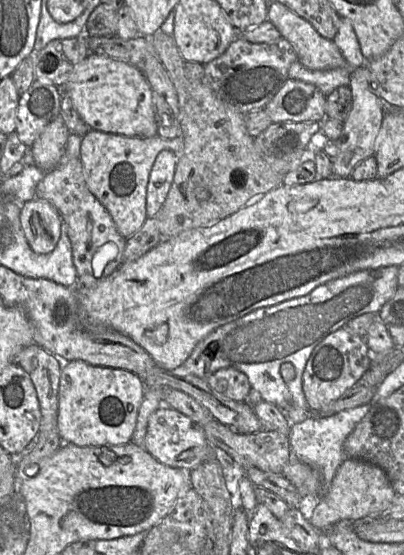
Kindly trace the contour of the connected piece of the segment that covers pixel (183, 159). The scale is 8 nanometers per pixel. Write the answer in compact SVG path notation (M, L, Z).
M160 29L150 40L155 52L166 68L167 73L175 87L180 112L180 134L183 137L184 147L178 155L174 179L165 202L158 215L159 230L162 239L174 237L182 232L210 225L222 220L249 203L249 200L257 195L264 195L270 190L283 184L285 175L298 168L307 160L314 160L314 148L307 148L282 158L264 158L254 144L245 127L244 115L235 111L219 100L211 89L201 81L192 81L186 77L184 71L185 60L182 58L173 38Z

